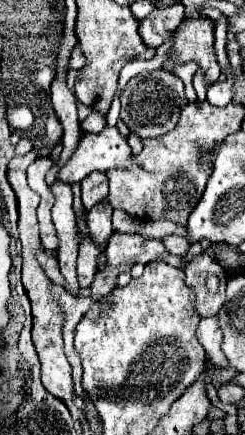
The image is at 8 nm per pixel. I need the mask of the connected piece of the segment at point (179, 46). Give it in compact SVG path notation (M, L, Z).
M205 17L185 19L173 35L173 43L169 49L169 57L173 63L191 63L195 61L199 69L205 73L205 83L217 83L221 69L213 51L213 23Z

